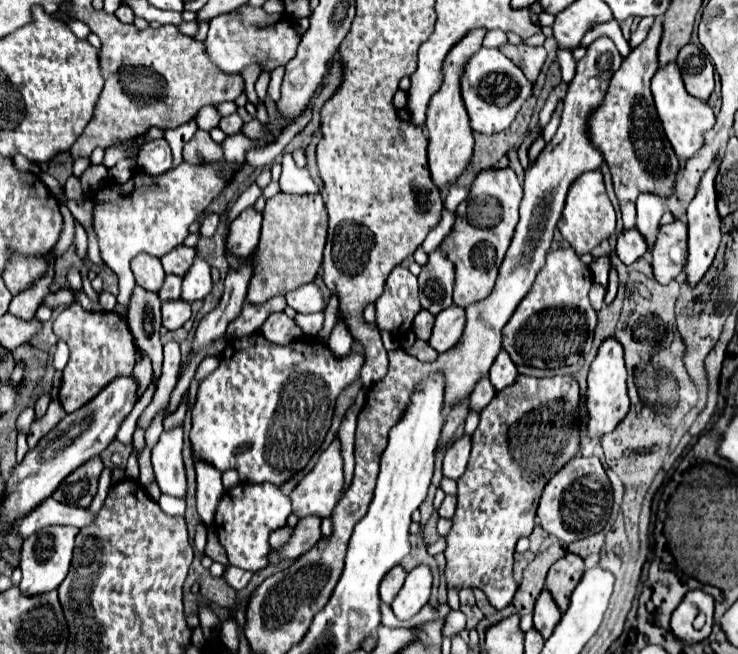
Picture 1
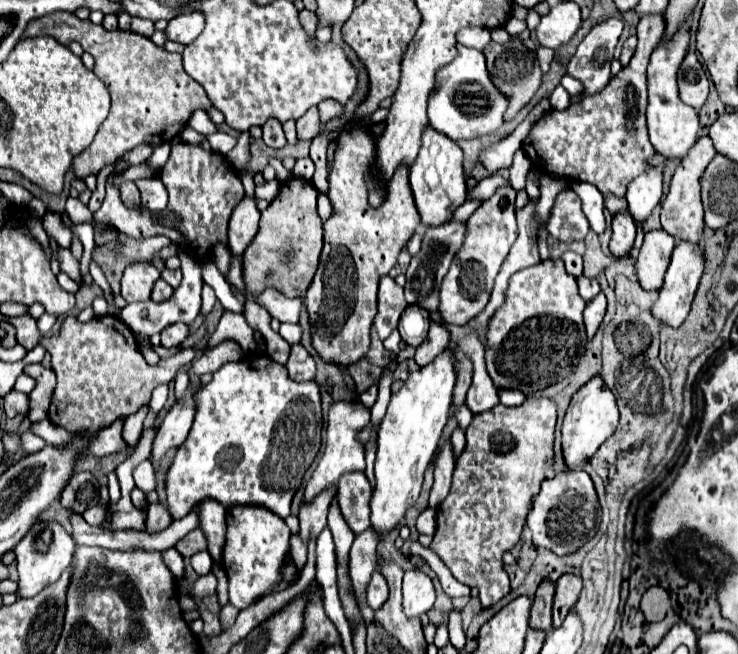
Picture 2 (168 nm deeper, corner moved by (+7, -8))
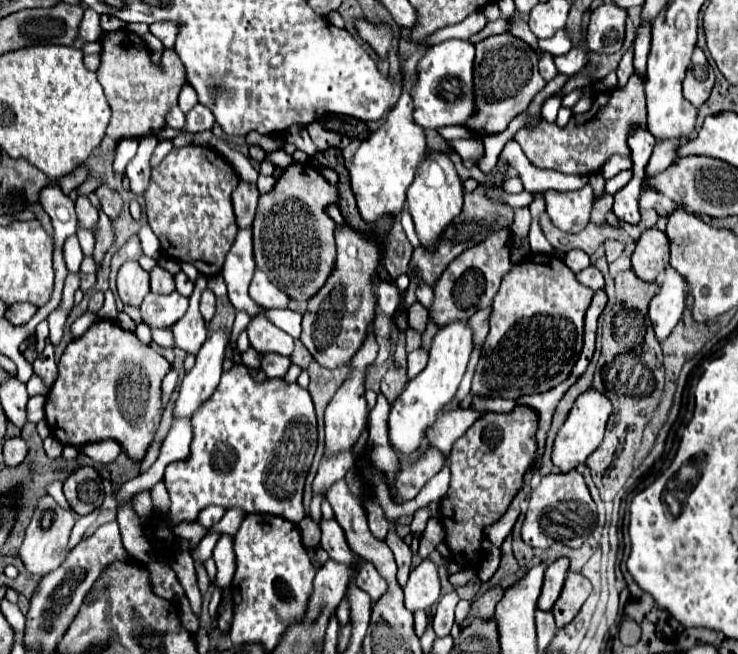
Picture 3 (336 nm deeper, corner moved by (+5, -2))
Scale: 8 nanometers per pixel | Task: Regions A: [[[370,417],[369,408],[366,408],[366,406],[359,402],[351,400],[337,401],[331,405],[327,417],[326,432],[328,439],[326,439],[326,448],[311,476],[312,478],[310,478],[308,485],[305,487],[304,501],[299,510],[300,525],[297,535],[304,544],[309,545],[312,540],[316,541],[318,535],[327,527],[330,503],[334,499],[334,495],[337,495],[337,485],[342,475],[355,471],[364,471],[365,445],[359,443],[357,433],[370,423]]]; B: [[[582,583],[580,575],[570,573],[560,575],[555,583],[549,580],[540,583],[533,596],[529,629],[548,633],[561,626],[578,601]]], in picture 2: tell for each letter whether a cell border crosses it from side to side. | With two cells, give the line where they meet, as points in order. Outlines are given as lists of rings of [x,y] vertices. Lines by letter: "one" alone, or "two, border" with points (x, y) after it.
A: two, border (336, 485), (329, 485), (311, 501), (302, 505)
B: two, border (555, 583), (551, 609), (553, 627)

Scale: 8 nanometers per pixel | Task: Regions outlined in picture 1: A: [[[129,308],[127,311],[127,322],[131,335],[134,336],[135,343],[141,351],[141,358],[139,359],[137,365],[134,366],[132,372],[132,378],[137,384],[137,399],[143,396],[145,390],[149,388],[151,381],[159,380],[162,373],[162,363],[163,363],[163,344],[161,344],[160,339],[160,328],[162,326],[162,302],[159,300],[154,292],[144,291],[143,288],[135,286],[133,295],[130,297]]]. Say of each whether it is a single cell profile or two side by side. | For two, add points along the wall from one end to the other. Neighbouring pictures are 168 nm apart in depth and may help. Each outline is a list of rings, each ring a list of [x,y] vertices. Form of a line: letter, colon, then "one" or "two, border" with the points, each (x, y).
A: two, border (141, 353), (143, 352), (150, 360), (152, 379)

